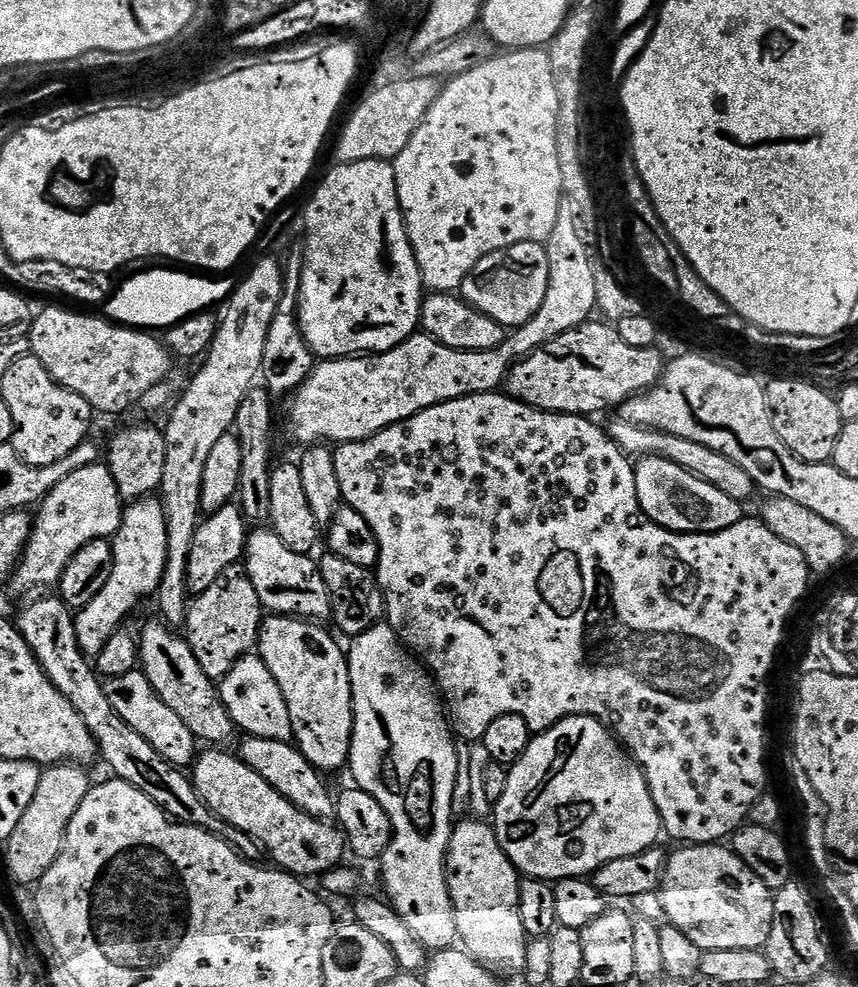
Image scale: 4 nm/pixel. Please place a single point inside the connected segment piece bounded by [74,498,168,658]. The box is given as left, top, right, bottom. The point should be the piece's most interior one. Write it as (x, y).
(139, 548)

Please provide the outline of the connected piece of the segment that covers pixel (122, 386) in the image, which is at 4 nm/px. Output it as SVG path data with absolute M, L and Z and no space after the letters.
M48 308L44 313L37 315L32 322L32 332L27 338L27 343L30 345L31 355L38 358L38 362L42 362L42 366L46 366L46 370L50 374L50 378L54 378L54 382L58 382L66 390L70 390L74 394L82 394L82 398L86 398L86 402L90 402L90 406L97 412L124 412L131 404L139 402L143 396L148 396L168 375L172 372L172 363L174 357L171 352L158 339L155 340L153 333L148 330L137 330L135 327L121 326L118 324L96 323L96 319L84 316L83 311L76 310L76 312L67 312L64 308Z

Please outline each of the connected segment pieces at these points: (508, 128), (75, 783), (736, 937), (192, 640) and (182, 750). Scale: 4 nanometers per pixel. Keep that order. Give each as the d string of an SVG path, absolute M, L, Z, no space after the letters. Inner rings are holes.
M543 47L518 48L505 51L493 60L482 62L460 76L453 76L441 87L434 106L426 114L424 123L414 130L414 138L395 158L396 189L400 209L404 211L404 225L412 243L416 260L420 264L420 277L424 280L425 289L429 293L446 292L455 293L474 266L482 258L494 254L503 248L514 246L518 242L534 242L544 244L554 234L554 226L558 222L562 211L562 197L564 196L564 183L562 170L558 166L558 142L556 141L556 127L560 121L560 99L554 82L554 70Z
M65 762L45 767L38 778L38 790L34 790L34 802L26 809L26 814L18 821L14 834L3 845L4 864L13 876L16 884L35 886L40 879L54 866L60 856L70 818L78 814L82 798L94 787L94 780L88 777L89 769L79 764Z
M689 844L667 857L664 878L658 889L666 920L671 927L691 934L705 952L763 949L775 914L773 889L767 888L731 847ZM716 928L748 928L748 932L719 932Z
M243 563L226 566L215 582L199 592L188 606L186 639L194 650L194 658L198 658L198 666L202 666L214 682L223 680L240 659L257 647L260 625L265 619L266 609L260 603L258 590L254 590L254 582L250 582L250 574Z
M143 671L122 674L122 678L107 681L104 689L110 698L110 706L114 706L122 722L138 730L138 734L142 734L142 738L146 738L146 742L150 742L150 746L154 746L154 750L162 754L162 758L166 758L175 768L181 770L187 769L195 761L198 755L196 737L190 734L188 725L182 722L182 718L178 718L178 714L174 714L174 710L170 710L170 706L162 702L162 698L158 698L154 686L150 686Z

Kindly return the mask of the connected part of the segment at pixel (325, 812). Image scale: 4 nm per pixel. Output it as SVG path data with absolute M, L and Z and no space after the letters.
M245 735L243 739L238 749L241 762L250 766L254 774L262 774L262 778L266 778L266 782L270 782L270 786L274 786L274 790L282 794L282 798L294 802L298 810L319 820L331 821L335 817L336 802L333 793L328 793L328 788L324 785L325 777L310 762L306 762L295 743L249 735Z

